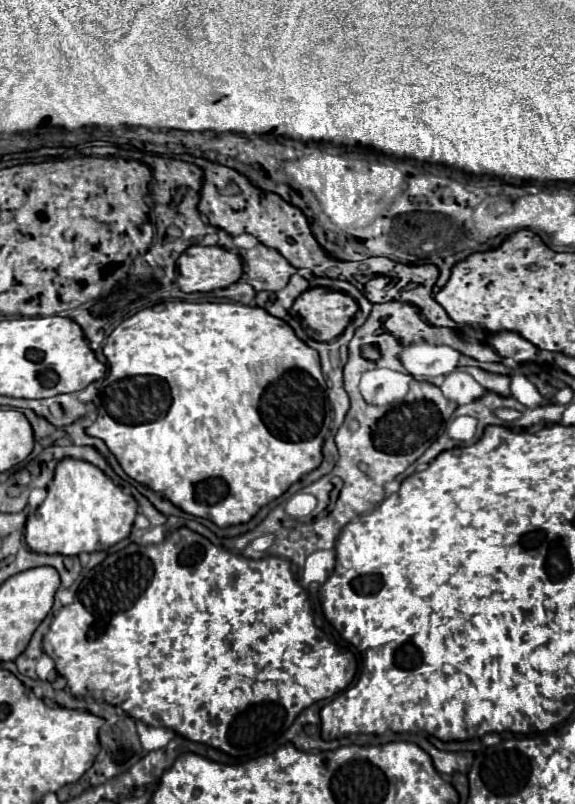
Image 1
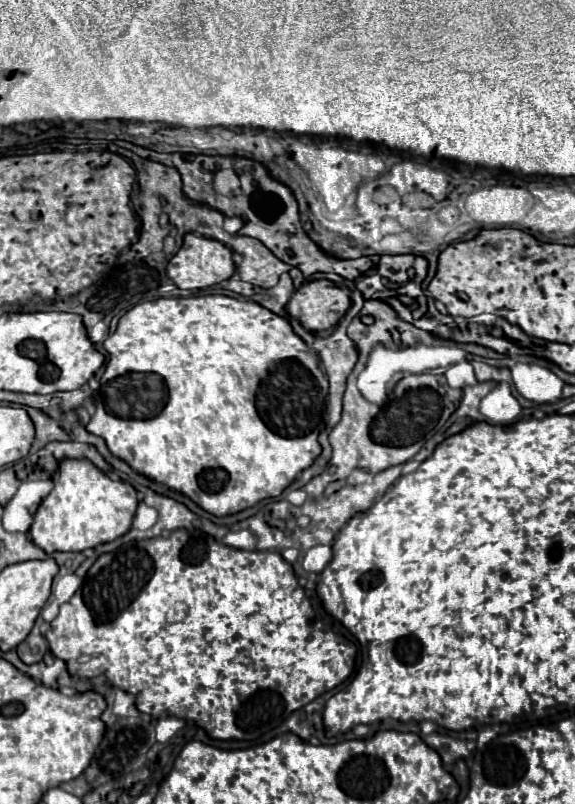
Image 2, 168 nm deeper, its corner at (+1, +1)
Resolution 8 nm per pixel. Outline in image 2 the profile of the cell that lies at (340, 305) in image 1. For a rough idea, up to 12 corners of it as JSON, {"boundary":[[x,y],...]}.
{"boundary":[[321,279],[303,283],[287,313],[317,333],[335,327],[349,289]]}

